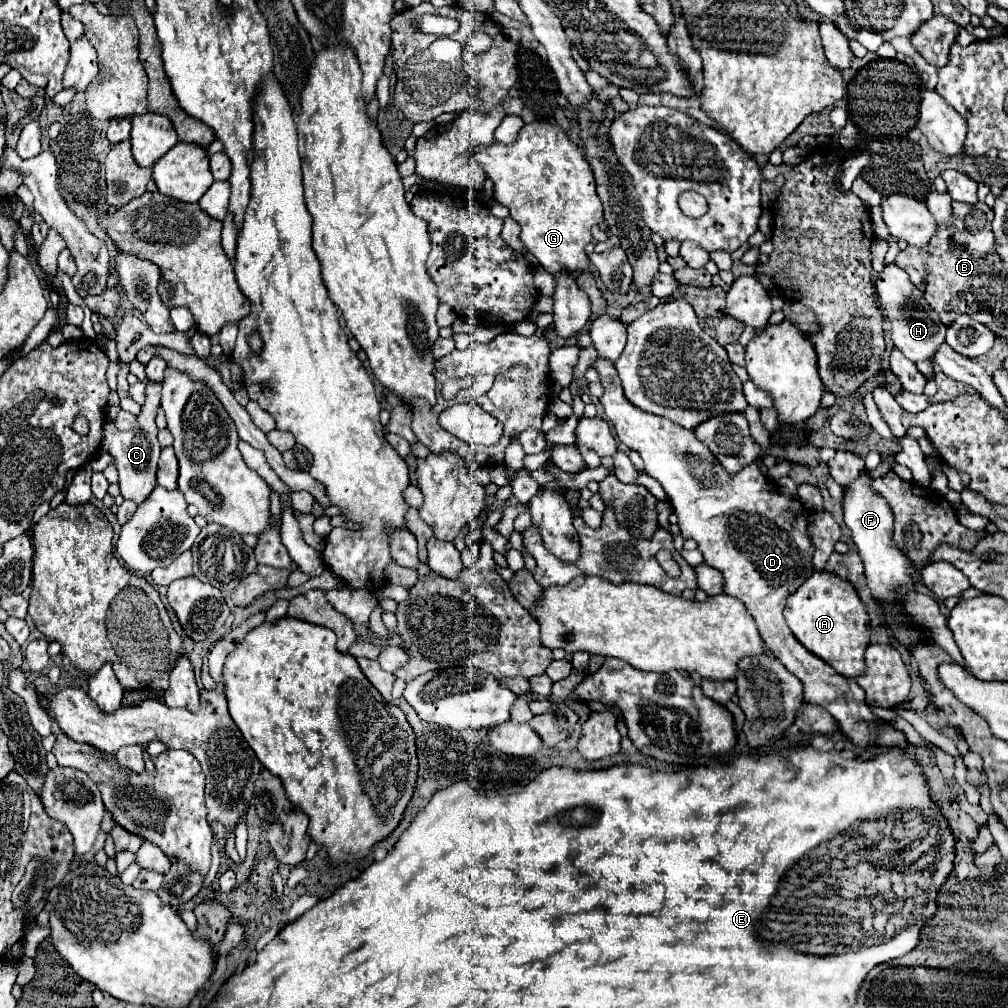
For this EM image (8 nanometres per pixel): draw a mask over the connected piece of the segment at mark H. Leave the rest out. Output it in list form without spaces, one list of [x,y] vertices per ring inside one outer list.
[[[896,264],[884,266],[884,270],[876,278],[876,292],[878,292],[878,304],[888,310],[888,318],[892,322],[892,340],[894,346],[912,362],[920,360],[932,360],[932,354],[944,344],[946,326],[940,322],[938,314],[924,302],[920,290],[910,282],[908,274],[904,274],[902,268]]]

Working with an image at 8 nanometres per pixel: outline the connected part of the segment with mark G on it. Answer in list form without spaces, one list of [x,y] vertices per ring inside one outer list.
[[[532,122],[526,124],[516,142],[512,144],[492,144],[492,146],[478,146],[472,154],[472,160],[482,166],[482,170],[492,178],[494,182],[494,200],[504,204],[510,210],[510,216],[518,222],[520,226],[520,242],[526,246],[530,254],[534,254],[540,262],[540,266],[550,272],[550,274],[560,274],[560,272],[582,272],[588,270],[590,260],[586,256],[586,246],[594,240],[592,238],[592,228],[608,228],[604,214],[602,214],[602,204],[596,194],[596,180],[594,174],[584,160],[582,152],[578,146],[568,140],[566,132],[548,122]]]

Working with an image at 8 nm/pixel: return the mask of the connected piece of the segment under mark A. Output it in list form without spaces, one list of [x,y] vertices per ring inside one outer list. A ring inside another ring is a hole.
[[[814,572],[790,598],[784,618],[794,636],[818,658],[836,668],[846,678],[864,674],[864,650],[870,644],[870,618],[856,588],[832,572]]]

